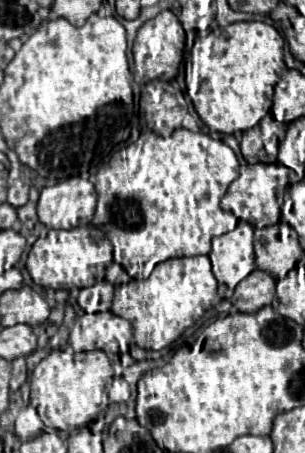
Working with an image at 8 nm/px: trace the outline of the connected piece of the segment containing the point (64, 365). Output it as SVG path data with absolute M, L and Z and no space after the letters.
M70 348L52 350L30 374L30 405L36 409L45 427L76 430L104 414L108 406L108 388L112 384L112 374L112 364L101 350L81 353L74 353Z

